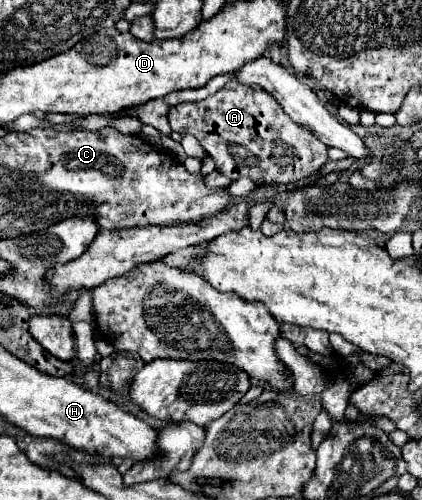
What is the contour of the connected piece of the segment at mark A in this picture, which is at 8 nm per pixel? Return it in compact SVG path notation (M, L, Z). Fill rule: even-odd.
M236 80L228 82L226 88L202 102L172 106L168 122L174 132L192 134L216 162L216 170L230 180L248 176L256 184L294 184L312 178L318 168L328 162L328 148L312 138L308 130L296 126L262 86L250 86Z

